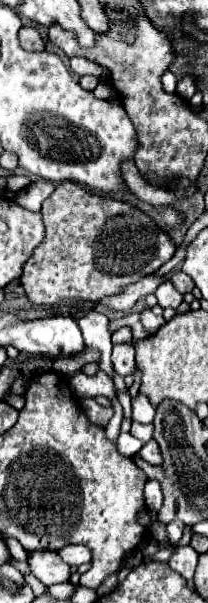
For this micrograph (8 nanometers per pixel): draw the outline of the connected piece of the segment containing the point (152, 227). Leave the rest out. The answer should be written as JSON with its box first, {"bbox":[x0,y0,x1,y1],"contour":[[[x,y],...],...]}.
{"bbox":[20,182,176,305],"contour":[[[76,182],[60,184],[42,204],[42,222],[46,226],[46,236],[32,252],[30,260],[26,260],[20,276],[28,300],[37,305],[54,305],[66,299],[98,303],[100,298],[116,294],[120,288],[154,274],[176,252],[174,240],[148,214],[130,202],[92,194]]]}

